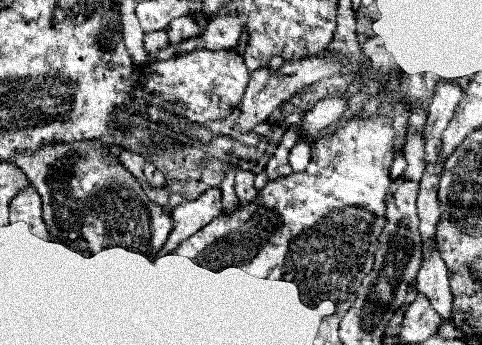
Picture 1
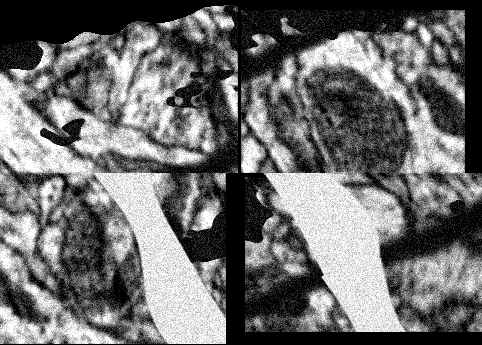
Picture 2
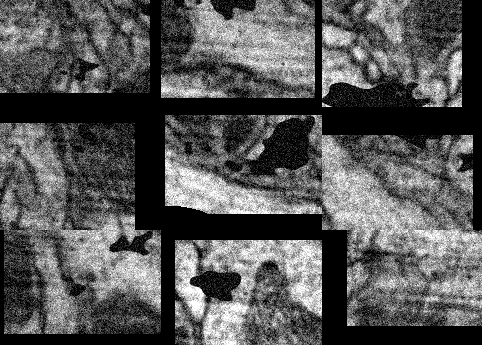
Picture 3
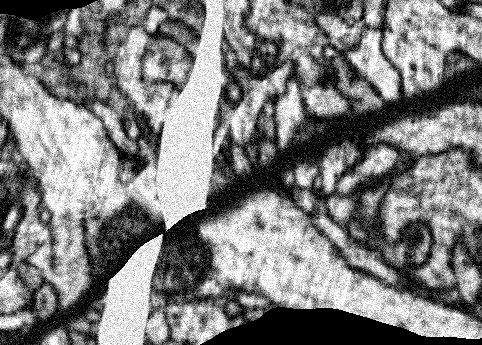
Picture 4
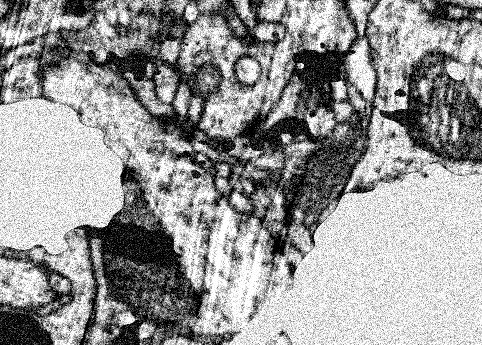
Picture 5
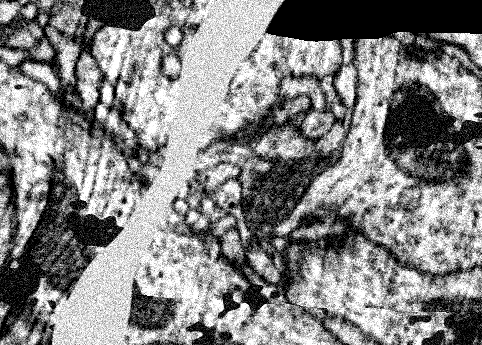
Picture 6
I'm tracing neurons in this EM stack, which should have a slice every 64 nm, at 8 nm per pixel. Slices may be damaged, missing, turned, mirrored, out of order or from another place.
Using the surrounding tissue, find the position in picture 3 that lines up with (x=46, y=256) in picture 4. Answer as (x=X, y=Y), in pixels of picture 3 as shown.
(x=18, y=135)

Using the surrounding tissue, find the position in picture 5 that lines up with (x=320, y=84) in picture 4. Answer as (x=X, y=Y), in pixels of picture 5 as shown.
(x=313, y=97)

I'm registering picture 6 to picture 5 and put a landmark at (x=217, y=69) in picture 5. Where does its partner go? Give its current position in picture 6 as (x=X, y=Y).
(x=142, y=62)

